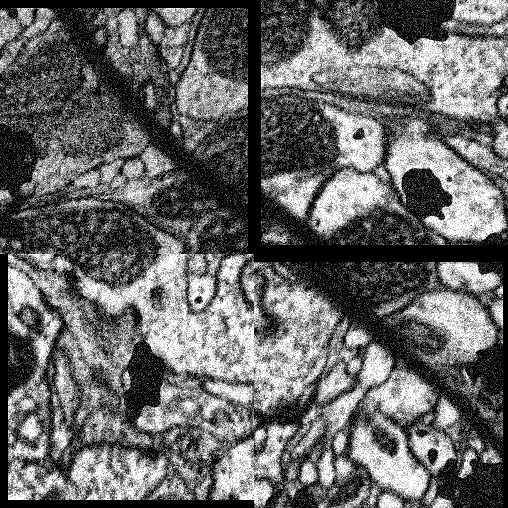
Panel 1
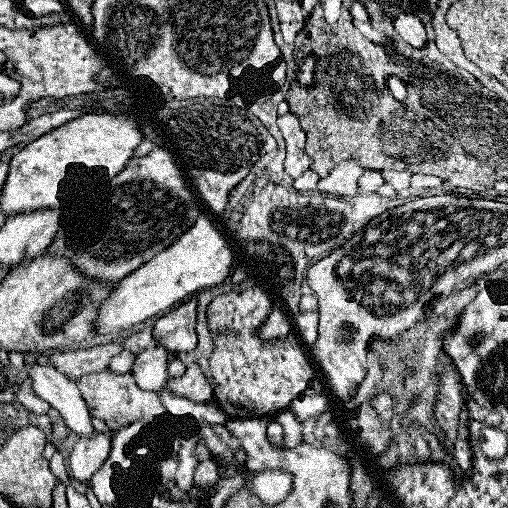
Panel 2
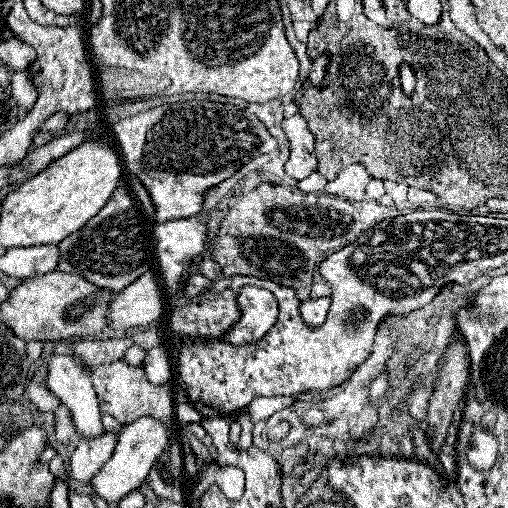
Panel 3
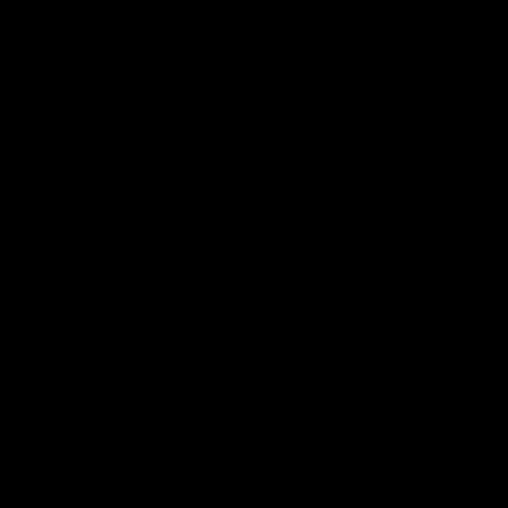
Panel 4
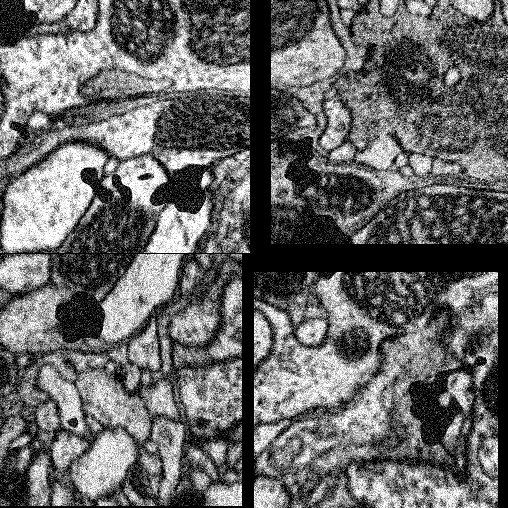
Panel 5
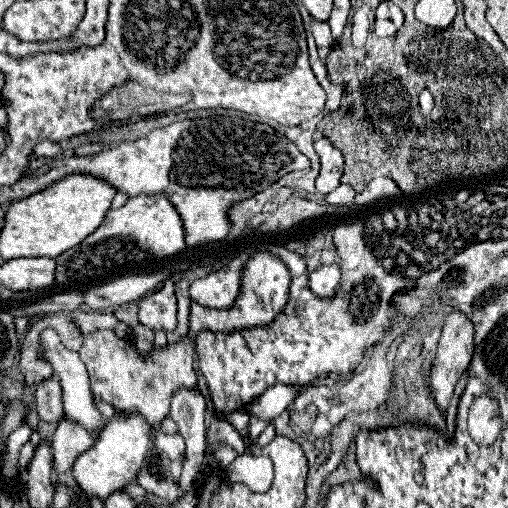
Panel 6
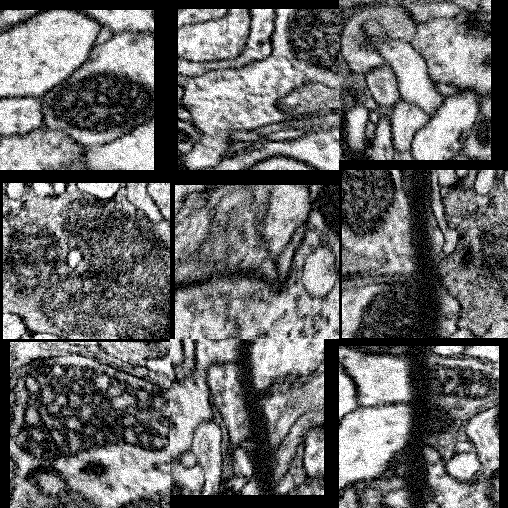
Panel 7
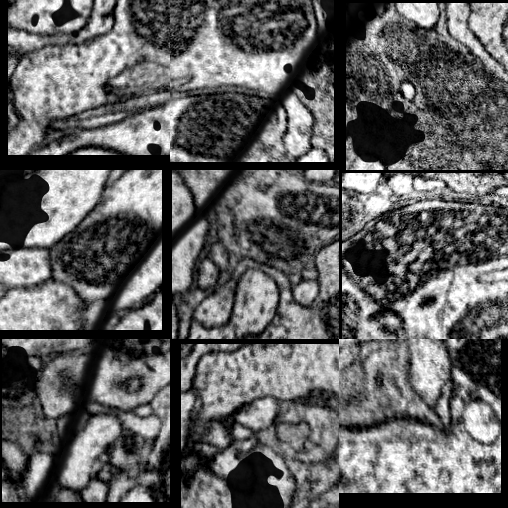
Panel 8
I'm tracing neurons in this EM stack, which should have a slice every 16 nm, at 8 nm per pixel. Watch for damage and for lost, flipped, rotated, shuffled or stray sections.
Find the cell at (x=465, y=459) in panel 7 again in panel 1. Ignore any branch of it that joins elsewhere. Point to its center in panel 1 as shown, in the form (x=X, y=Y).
(x=201, y=286)

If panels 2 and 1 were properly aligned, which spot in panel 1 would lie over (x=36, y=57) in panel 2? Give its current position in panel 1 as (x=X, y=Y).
(x=483, y=70)

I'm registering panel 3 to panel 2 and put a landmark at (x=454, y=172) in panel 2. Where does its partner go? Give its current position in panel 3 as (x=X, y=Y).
(x=446, y=189)

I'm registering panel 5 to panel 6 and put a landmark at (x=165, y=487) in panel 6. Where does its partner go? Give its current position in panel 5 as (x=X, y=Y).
(x=145, y=500)

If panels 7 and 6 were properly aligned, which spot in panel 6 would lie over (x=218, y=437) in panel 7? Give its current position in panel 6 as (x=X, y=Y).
(x=201, y=405)

